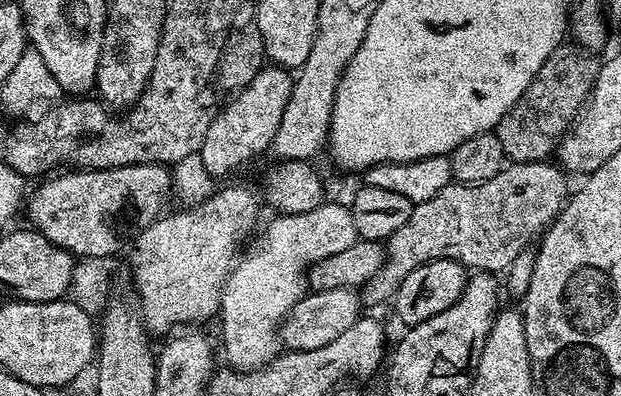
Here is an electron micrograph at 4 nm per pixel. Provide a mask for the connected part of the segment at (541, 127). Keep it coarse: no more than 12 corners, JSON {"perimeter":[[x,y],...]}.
{"perimeter":[[559,44],[500,118],[507,161],[546,162],[590,99],[600,60]]}

